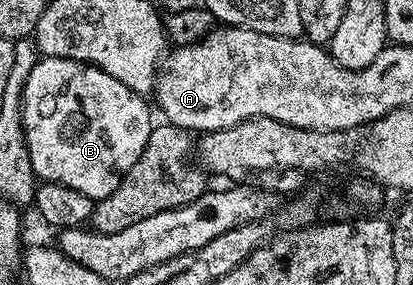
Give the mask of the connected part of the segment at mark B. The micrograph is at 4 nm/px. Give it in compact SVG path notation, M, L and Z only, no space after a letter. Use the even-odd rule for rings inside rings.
M59 57L39 59L36 67L32 67L32 75L28 75L28 83L24 83L22 92L22 130L35 178L42 183L66 185L80 191L80 195L88 195L94 202L112 195L112 191L120 187L122 176L146 150L152 128L146 101L143 94L124 87L120 79L112 79L108 71L95 65Z

